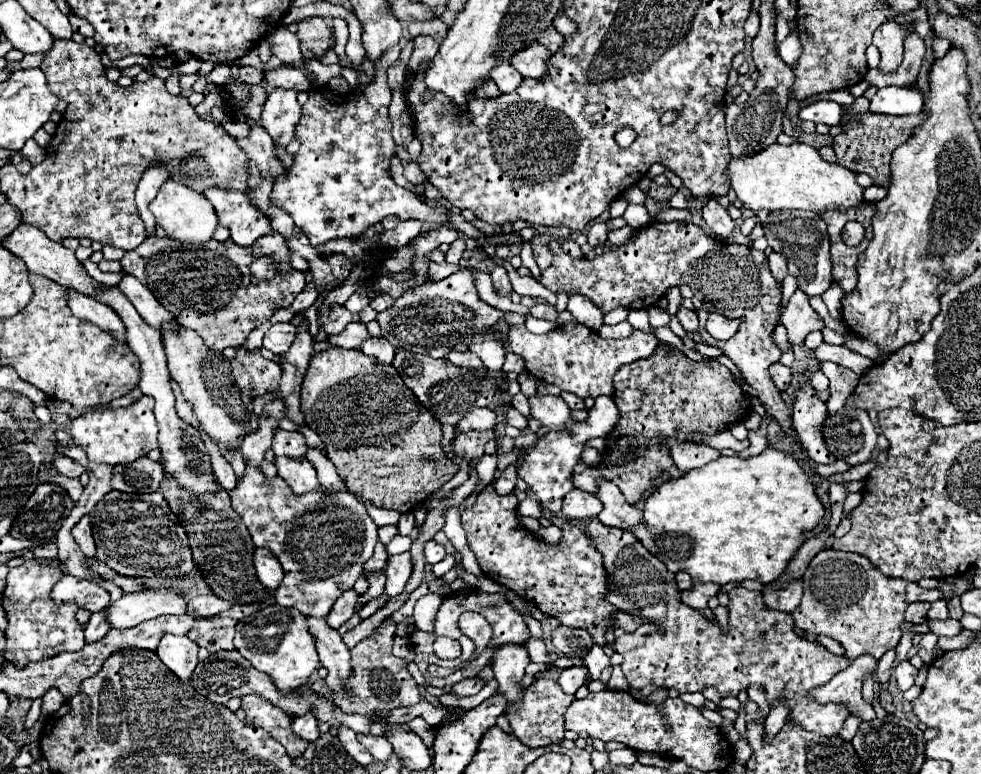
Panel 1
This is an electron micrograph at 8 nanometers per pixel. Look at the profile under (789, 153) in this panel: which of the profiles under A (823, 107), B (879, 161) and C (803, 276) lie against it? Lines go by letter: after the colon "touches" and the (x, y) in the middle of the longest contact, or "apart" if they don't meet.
A: apart
B: touches (845, 167)
C: touches (796, 208)

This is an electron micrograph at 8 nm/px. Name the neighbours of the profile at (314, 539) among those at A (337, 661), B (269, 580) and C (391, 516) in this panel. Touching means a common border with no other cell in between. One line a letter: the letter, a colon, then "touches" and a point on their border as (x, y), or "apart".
A: touches (316, 618)
B: touches (278, 561)
C: touches (366, 510)

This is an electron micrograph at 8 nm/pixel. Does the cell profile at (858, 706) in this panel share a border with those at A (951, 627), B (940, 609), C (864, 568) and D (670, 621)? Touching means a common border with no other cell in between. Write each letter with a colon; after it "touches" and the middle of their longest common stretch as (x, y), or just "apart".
A: apart
B: apart
C: touches (866, 653)
D: touches (832, 701)

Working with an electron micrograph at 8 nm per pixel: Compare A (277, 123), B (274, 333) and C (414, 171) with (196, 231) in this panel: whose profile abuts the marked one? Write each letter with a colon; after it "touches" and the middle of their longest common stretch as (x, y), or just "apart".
A: apart
B: apart
C: apart

